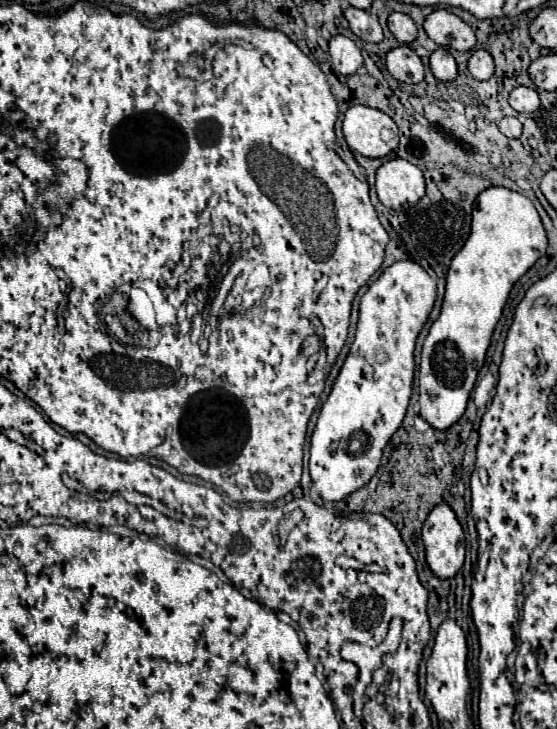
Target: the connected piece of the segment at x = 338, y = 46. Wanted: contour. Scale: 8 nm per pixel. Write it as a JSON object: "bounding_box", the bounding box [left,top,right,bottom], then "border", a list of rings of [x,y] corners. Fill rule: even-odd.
{"bounding_box":[329,36,363,74],"border":[[[335,36],[329,42],[329,56],[339,74],[355,74],[363,66],[363,56],[359,46],[347,36]]]}

